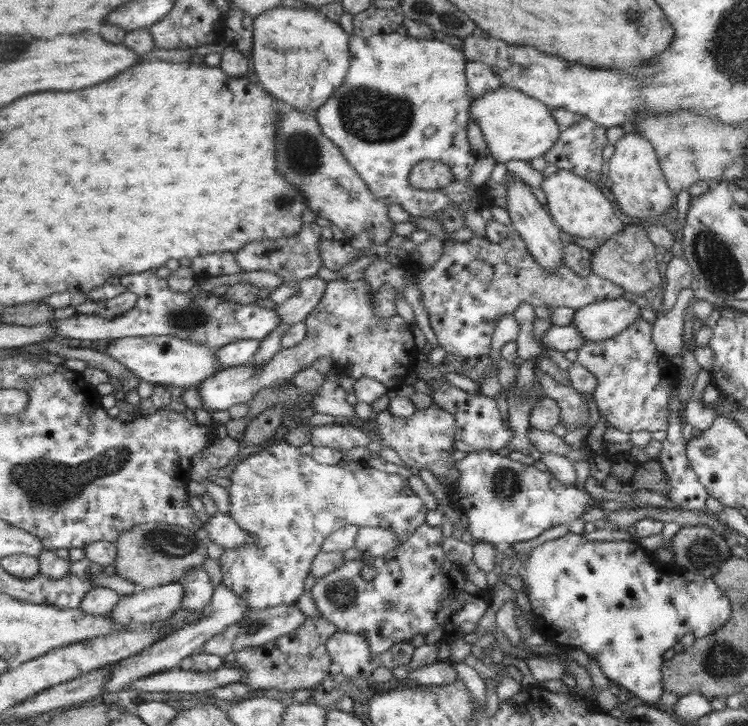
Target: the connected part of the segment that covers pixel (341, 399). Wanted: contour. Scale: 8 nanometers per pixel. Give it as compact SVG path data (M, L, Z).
M325 382L317 394L313 394L313 413L345 417L346 420L355 415L355 408L347 402L347 392L339 383Z

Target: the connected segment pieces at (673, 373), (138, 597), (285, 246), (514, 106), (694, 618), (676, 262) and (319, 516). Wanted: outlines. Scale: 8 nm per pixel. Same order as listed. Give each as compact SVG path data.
M641 317L633 321L633 324L625 328L625 331L612 338L583 344L576 351L575 361L592 372L595 381L597 381L595 390L590 395L593 397L600 417L607 420L605 430L609 427L627 433L639 430L647 432L665 430L667 419L670 418L668 405L672 396L671 392L673 392L671 388L677 386L681 370L674 368L669 358L654 348L651 339L652 326Z
M179 581L155 588L139 587L132 595L118 602L118 606L110 613L113 621L121 626L133 629L149 628L152 623L162 622L171 618L179 608L182 608L184 596L183 586Z
M305 223L303 228L293 236L277 238L277 240L263 239L245 244L240 251L237 251L238 264L244 271L267 271L274 273L285 283L295 284L302 281L316 278L319 270L324 268L324 259L321 257L319 244L327 239L328 231L319 224Z
M503 86L476 97L471 116L479 124L491 156L498 162L544 157L561 140L561 125L553 116L552 107L515 88Z
M567 532L558 540L548 541L541 544L528 555L523 565L518 570L523 584L527 588L527 598L531 603L531 617L537 623L537 630L550 642L556 642L567 646L567 648L578 648L585 652L587 657L593 657L597 665L603 671L603 675L609 682L617 684L623 691L633 692L634 696L647 703L655 703L663 694L661 687L661 666L666 660L663 659L663 652L669 650L685 634L693 634L694 638L701 638L715 632L727 621L731 613L729 599L725 593L715 585L711 577L705 578L699 573L681 568L677 563L661 563L652 553L646 552L642 542L623 542L623 540L611 540L611 542L588 542L583 535Z
M668 256L662 268L665 274L665 286L661 290L663 292L663 307L668 311L673 307L677 294L681 290L689 288L694 277L689 265L679 257Z
M281 435L263 447L261 452L249 455L239 463L228 486L231 495L229 515L241 528L257 535L257 543L237 549L227 549L220 556L219 566L223 584L237 593L254 609L268 609L279 605L292 605L305 592L305 578L312 572L313 560L322 553L325 540L347 525L383 527L393 529L401 537L402 545L416 528L425 524L429 508L413 494L408 478L389 474L368 466L365 461L341 460L339 464L323 464L312 454L303 454L297 446L289 444Z

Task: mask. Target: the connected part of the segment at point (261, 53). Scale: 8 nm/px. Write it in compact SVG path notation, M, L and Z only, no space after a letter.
M285 6L268 10L254 20L252 74L275 98L300 111L318 110L343 85L349 74L353 64L350 38L341 24L327 18L323 10Z

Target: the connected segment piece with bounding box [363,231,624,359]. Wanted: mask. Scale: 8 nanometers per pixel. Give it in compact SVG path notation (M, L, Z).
M516 231L501 243L495 243L492 240L487 240L487 237L479 236L474 236L469 241L447 241L444 243L443 252L439 260L428 270L418 268L418 265L412 259L401 262L396 266L381 259L369 265L365 269L363 280L366 280L370 284L370 288L372 288L372 294L374 294L372 304L374 304L375 312L380 318L392 318L396 315L395 295L404 295L406 278L419 283L420 288L424 291L424 304L429 310L430 322L439 346L447 351L447 354L457 355L463 359L479 359L487 356L491 352L493 332L497 328L499 318L509 314L513 315L513 312L519 308L520 304L526 302L533 308L546 307L550 310L561 306L577 310L598 301L619 298L624 293L624 290L619 285L613 284L591 271L586 271L584 277L577 276L568 263L563 261L560 263L560 268L546 270L536 260L536 257L529 252L525 239Z

